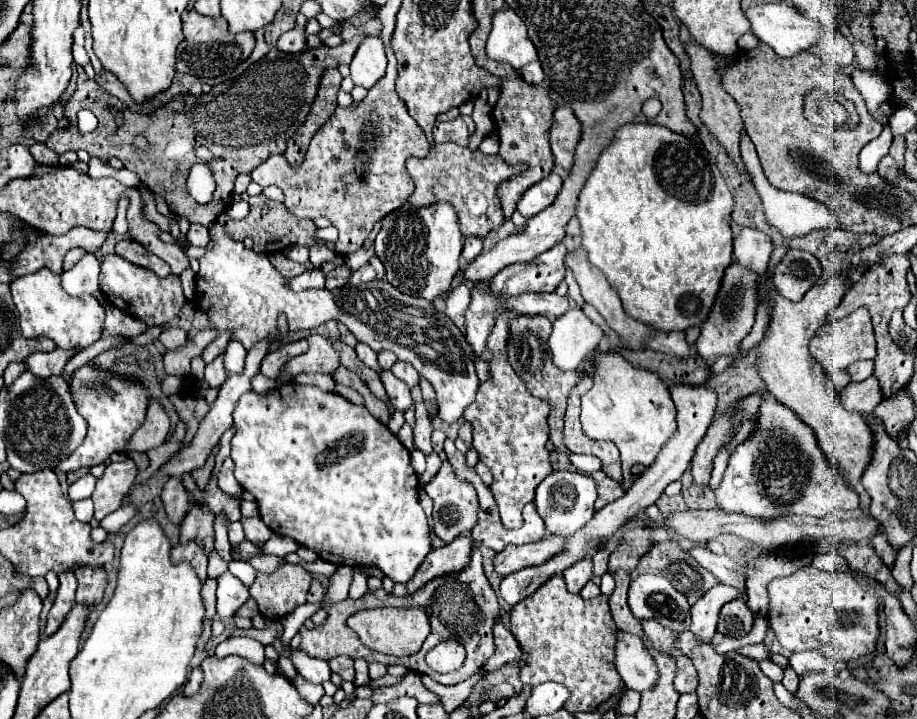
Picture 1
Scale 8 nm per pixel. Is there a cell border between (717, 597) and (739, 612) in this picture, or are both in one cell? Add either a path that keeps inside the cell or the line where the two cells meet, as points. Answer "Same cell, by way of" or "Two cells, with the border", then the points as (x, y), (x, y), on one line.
Two cells, with the border (718, 636), (717, 623), (722, 606), (744, 596)

